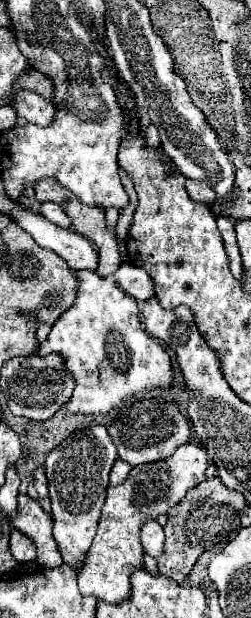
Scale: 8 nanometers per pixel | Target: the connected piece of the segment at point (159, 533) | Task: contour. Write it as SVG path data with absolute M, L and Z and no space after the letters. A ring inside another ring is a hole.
M147 520L143 526L141 526L141 544L143 544L143 550L147 554L151 554L153 558L159 558L161 550L163 550L163 528L155 522L155 520Z

